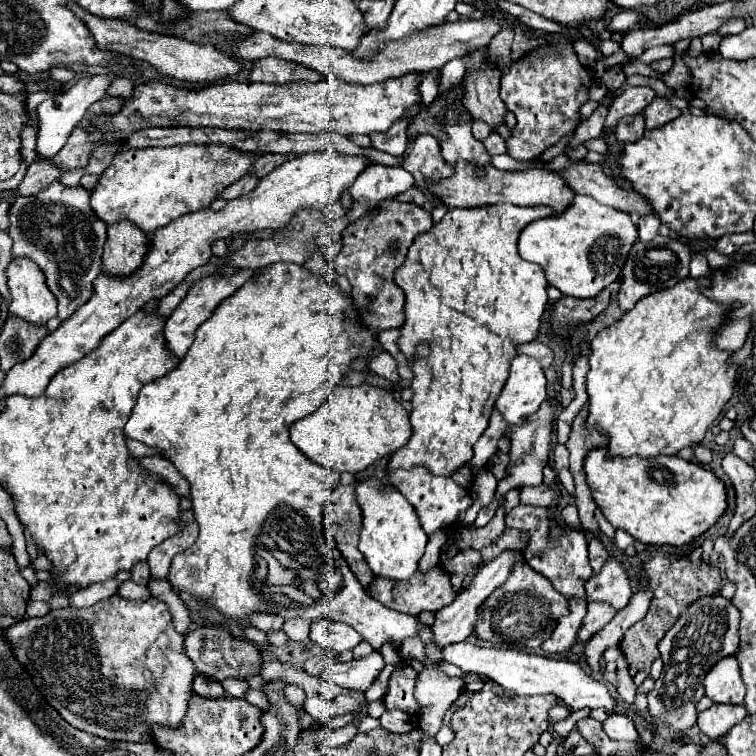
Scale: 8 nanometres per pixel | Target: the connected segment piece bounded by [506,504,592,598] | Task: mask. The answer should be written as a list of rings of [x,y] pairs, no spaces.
[[[518,504],[506,514],[506,526],[528,530],[530,532],[530,544],[524,550],[526,564],[546,576],[550,584],[566,598],[584,598],[584,582],[592,576],[592,568],[588,564],[588,540],[586,534],[580,528],[566,528],[564,534],[558,538],[550,538],[550,514],[546,508],[536,506],[524,506]]]

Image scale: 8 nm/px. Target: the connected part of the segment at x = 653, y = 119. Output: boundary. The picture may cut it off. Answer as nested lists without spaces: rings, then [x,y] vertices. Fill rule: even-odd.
[[[654,98],[654,102],[648,104],[644,110],[646,128],[650,128],[650,130],[664,126],[666,122],[672,122],[678,116],[680,116],[680,110],[674,108],[666,98]]]

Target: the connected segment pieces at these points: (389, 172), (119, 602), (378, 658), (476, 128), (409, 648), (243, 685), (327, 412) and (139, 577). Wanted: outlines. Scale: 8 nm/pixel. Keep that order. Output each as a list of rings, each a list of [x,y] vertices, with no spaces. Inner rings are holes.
[[[370,164],[368,168],[370,170],[362,170],[356,182],[350,186],[354,198],[370,198],[382,202],[414,186],[412,174],[408,174],[404,168],[378,164]]]
[[[114,594],[90,608],[52,610],[42,618],[26,618],[10,626],[6,638],[44,698],[78,730],[106,740],[138,742],[154,724],[180,726],[186,714],[196,668],[184,654],[184,636],[174,630],[168,606],[154,596],[136,602]]]
[[[372,652],[370,656],[360,660],[354,658],[350,662],[336,662],[328,670],[324,670],[320,678],[324,678],[326,682],[344,682],[346,690],[366,692],[378,678],[382,668],[384,668],[382,654]]]
[[[482,120],[473,121],[472,134],[476,140],[486,140],[490,132],[492,132],[492,130],[490,130],[490,126],[488,126],[486,122],[482,122]]]
[[[414,636],[414,638],[406,638],[406,640],[404,640],[404,646],[400,648],[399,656],[402,661],[406,658],[414,657],[420,662],[423,662],[426,659],[424,645],[416,636]]]
[[[226,678],[222,680],[222,688],[226,690],[228,696],[236,696],[236,698],[242,698],[248,690],[248,682],[246,680],[238,680],[238,678]]]
[[[368,384],[340,386],[312,414],[292,422],[290,436],[300,452],[330,470],[358,474],[372,462],[402,448],[412,434],[408,412],[394,396],[382,388]]]
[[[144,560],[144,562],[138,562],[138,564],[134,564],[132,568],[134,568],[134,570],[130,572],[130,574],[132,574],[132,580],[134,580],[136,584],[142,584],[142,586],[146,586],[146,584],[148,584],[148,580],[150,580],[150,570],[148,570],[148,564],[146,564],[146,560]]]

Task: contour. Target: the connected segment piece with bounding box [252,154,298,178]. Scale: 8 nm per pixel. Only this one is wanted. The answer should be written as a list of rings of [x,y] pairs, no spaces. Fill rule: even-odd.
[[[264,154],[264,156],[258,158],[258,164],[256,164],[256,168],[254,168],[252,174],[256,174],[256,176],[262,178],[262,176],[270,174],[274,168],[282,166],[284,162],[294,160],[296,156],[298,156],[298,154]]]

